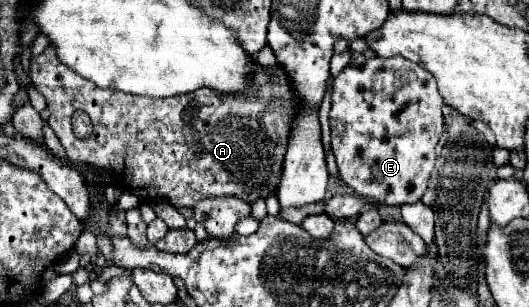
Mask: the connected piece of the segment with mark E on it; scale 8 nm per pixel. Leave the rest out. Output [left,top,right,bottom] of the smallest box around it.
[330,57,442,205]

